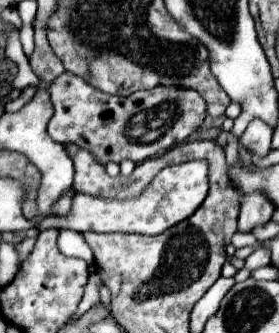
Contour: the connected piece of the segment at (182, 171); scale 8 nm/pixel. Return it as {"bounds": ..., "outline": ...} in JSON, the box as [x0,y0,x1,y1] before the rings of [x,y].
{"bounds":[38,159,210,235],"outline":[[[204,159],[170,165],[170,167],[162,169],[138,197],[132,197],[132,199],[106,199],[106,197],[92,197],[92,195],[78,193],[74,197],[72,211],[68,217],[50,215],[38,225],[38,229],[42,231],[42,229],[50,229],[50,227],[56,227],[56,229],[66,227],[66,229],[74,229],[80,233],[122,231],[122,233],[158,235],[162,231],[174,227],[176,223],[188,219],[202,205],[202,201],[208,195],[208,189],[210,189],[208,163]]]}

